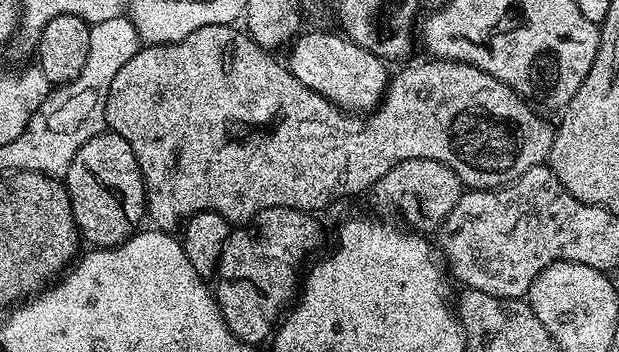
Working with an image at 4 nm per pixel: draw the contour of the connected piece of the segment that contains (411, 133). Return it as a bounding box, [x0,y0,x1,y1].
[106,24,556,233]

